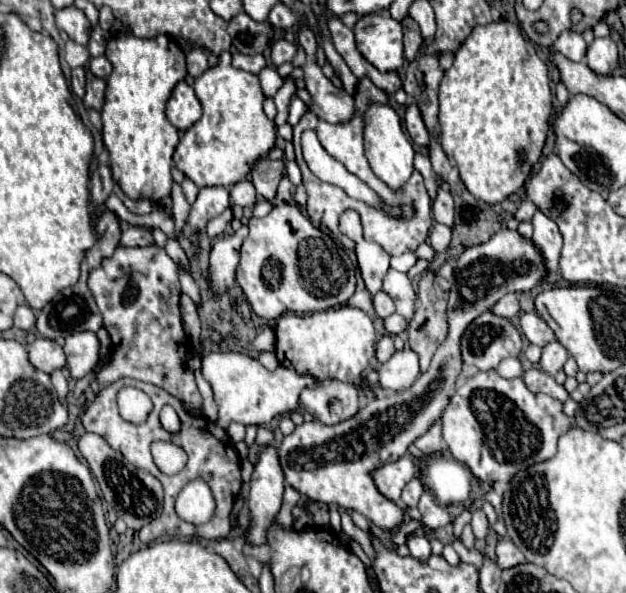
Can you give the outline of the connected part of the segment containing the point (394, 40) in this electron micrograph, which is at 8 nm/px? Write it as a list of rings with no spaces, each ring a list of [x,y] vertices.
[[[387,11],[359,17],[353,33],[359,53],[381,73],[403,65],[403,27]]]

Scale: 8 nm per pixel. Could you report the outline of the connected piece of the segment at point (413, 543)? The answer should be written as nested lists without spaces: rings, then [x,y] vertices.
[[[411,535],[409,541],[407,541],[407,547],[411,551],[413,557],[425,561],[429,555],[431,555],[431,545],[429,545],[429,539],[425,539],[423,535]]]

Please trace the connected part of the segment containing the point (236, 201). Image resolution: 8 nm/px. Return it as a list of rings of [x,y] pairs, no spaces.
[[[243,179],[231,187],[231,203],[233,205],[255,205],[255,187],[251,181]]]

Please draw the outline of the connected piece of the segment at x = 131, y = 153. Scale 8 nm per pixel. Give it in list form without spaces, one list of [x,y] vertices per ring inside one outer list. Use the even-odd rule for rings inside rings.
[[[135,35],[113,37],[107,43],[105,57],[113,63],[113,73],[107,79],[105,105],[101,109],[103,117],[103,141],[109,151],[113,181],[129,199],[149,199],[161,201],[171,193],[171,157],[179,143],[179,131],[165,117],[165,103],[171,95],[171,89],[187,75],[185,53],[177,41],[169,35],[157,35],[153,39],[139,39]]]

